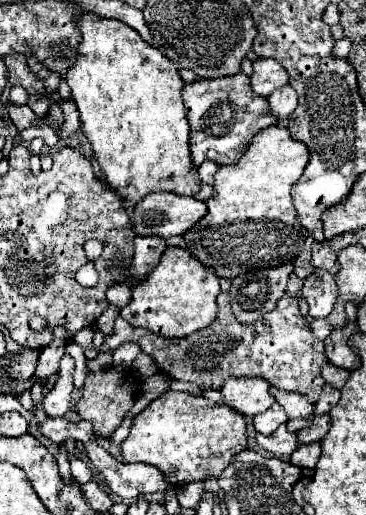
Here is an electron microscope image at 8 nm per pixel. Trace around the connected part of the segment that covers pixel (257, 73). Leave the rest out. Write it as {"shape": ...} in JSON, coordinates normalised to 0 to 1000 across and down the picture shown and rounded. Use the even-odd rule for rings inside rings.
{"shape":[[[708,113],[691,120],[686,171],[708,186],[735,186],[746,175],[779,167],[790,159],[779,132],[746,113]]]}

